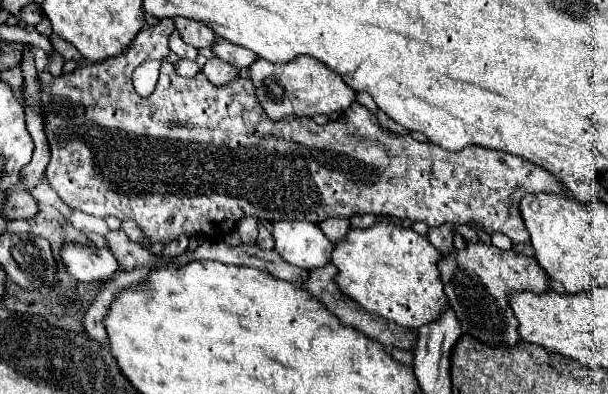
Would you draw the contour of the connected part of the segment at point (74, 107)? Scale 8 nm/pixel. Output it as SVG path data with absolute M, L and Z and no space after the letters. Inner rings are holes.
M161 19L157 25L143 29L135 41L131 43L131 47L121 53L119 57L107 59L103 63L87 63L77 67L71 75L59 75L53 77L51 73L41 73L41 99L43 99L43 115L45 115L45 131L47 131L47 139L49 139L49 147L51 147L51 161L47 165L47 179L49 185L57 191L57 195L73 209L85 211L89 215L99 215L99 217L109 217L115 215L117 219L133 219L143 235L147 239L151 239L151 243L171 243L173 239L177 239L179 235L217 235L223 237L229 231L233 231L233 227L239 223L239 219L247 217L255 217L259 221L281 221L281 219L305 219L311 223L321 223L327 217L353 217L357 213L381 213L381 215L393 215L397 219L411 219L411 221L425 221L429 227L441 227L445 223L449 225L477 225L483 231L487 231L489 235L493 233L503 233L507 235L513 243L529 243L529 233L525 229L521 211L519 211L519 203L525 195L531 193L555 193L555 195L569 195L567 189L563 187L563 183L557 177L551 177L553 173L549 173L547 169L543 171L539 165L533 165L527 159L521 159L517 155L511 153L503 153L503 151L491 151L491 149L483 149L483 147L465 147L461 151L447 151L441 149L439 145L433 143L419 143L415 141L411 135L397 135L397 133L389 133L385 131L377 117L373 113L367 111L367 107L359 107L359 103L353 103L347 111L345 111L345 119L341 115L341 119L337 121L329 121L327 125L317 125L313 119L309 117L283 117L281 121L269 121L269 117L265 117L265 111L261 109L261 103L257 101L255 89L251 85L249 79L233 79L227 85L215 87L205 75L197 75L193 79L185 79L181 75L175 73L173 65L167 61L169 55L169 35L173 33L175 25L173 19ZM149 59L161 59L161 75L159 75L159 83L155 87L155 91L149 97L139 97L133 89L131 83L131 73L137 65L141 65L143 61Z

